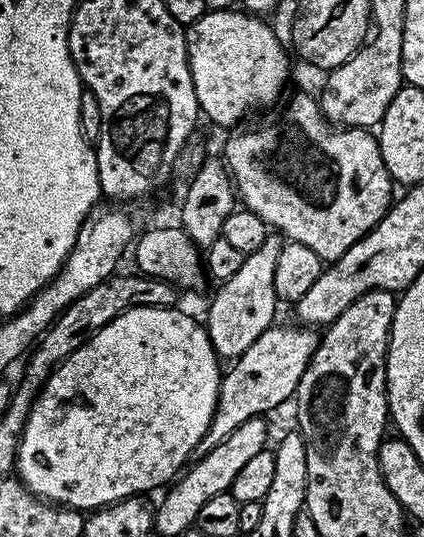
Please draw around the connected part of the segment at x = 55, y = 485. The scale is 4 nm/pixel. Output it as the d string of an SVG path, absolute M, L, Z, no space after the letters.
M147 305L125 309L120 315L116 315L116 319L112 319L112 323L100 327L100 331L92 334L84 345L81 345L76 351L72 351L72 355L65 357L55 369L50 371L50 378L42 386L42 392L39 393L30 409L26 426L22 429L22 436L18 438L16 458L18 480L35 497L47 503L65 505L67 509L93 511L117 501L123 501L126 497L146 495L149 489L159 488L158 490L161 490L163 487L169 486L183 472L184 466L194 457L196 443L200 443L200 439L208 431L214 418L222 373L220 368L218 369L220 358L215 355L205 328L199 322L197 325L188 314L181 313L180 310L181 308L178 307L161 309Z

